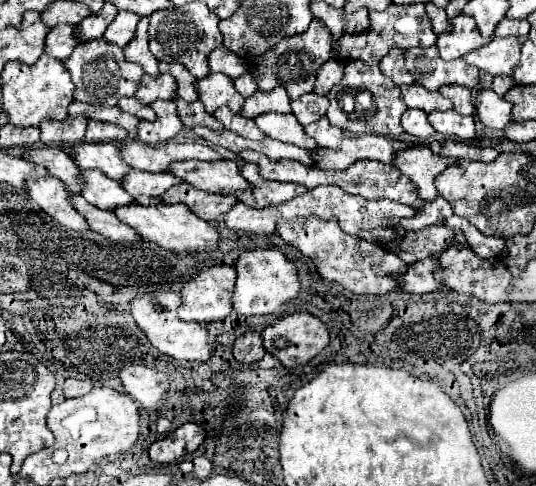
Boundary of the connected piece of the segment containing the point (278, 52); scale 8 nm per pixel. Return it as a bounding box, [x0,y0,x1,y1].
[250,20,332,100]

